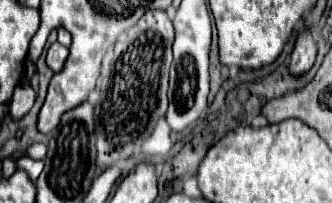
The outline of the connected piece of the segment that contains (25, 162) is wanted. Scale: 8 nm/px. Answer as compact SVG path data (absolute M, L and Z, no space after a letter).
M22 157L16 165L18 165L18 169L24 169L32 181L38 179L38 175L42 173L42 167L44 167L42 161L36 161L36 159L30 159L30 157Z

